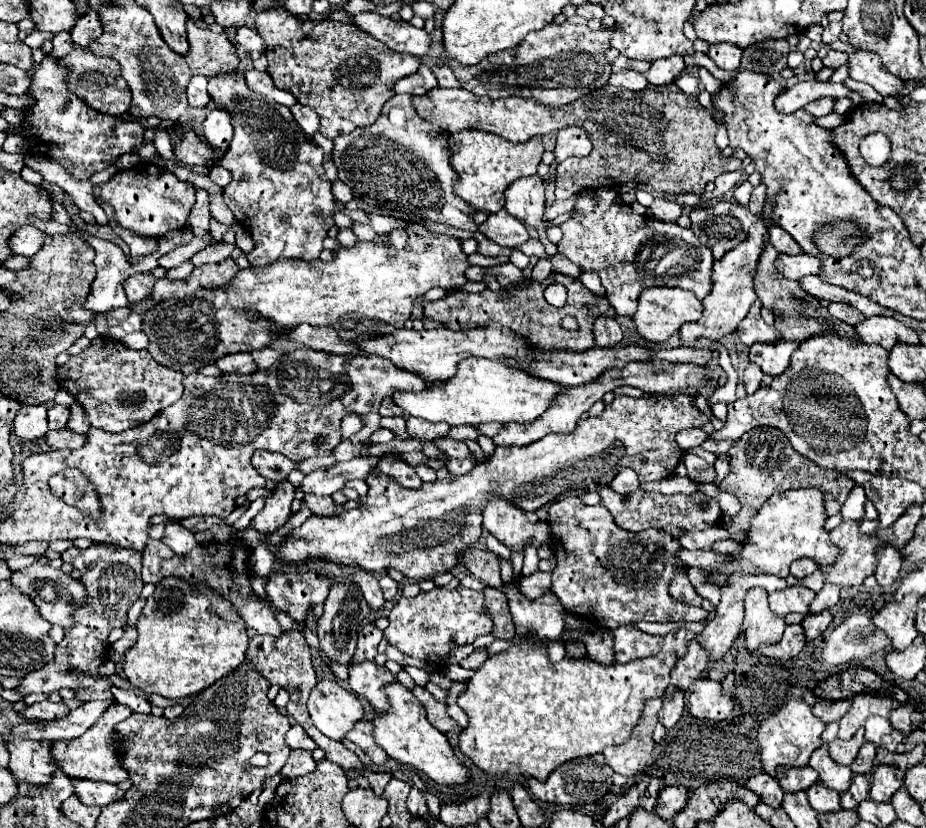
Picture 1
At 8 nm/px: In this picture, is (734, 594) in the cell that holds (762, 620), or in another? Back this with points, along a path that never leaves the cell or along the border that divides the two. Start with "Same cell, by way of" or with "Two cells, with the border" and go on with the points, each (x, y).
Two cells, with the border (742, 631), (742, 621), (745, 616), (746, 592), (748, 592), (750, 588), (759, 587), (764, 588), (769, 594)

